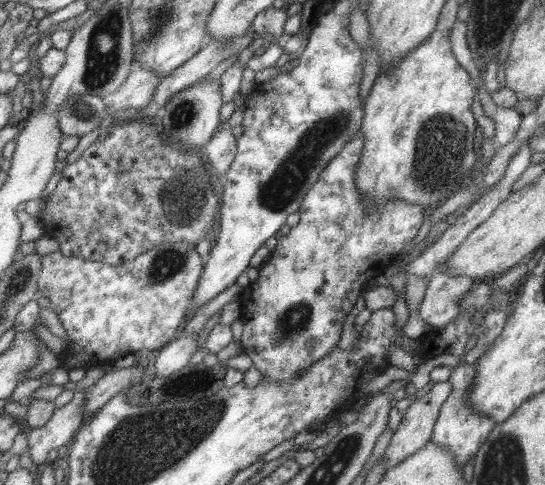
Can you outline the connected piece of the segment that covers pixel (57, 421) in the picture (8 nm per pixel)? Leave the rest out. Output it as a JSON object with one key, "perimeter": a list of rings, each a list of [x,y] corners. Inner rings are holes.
{"perimeter":[[[87,388],[73,393],[73,399],[65,406],[54,409],[49,421],[42,427],[26,429],[27,452],[31,462],[40,468],[47,463],[47,452],[52,448],[69,444],[81,426],[81,406]]]}

